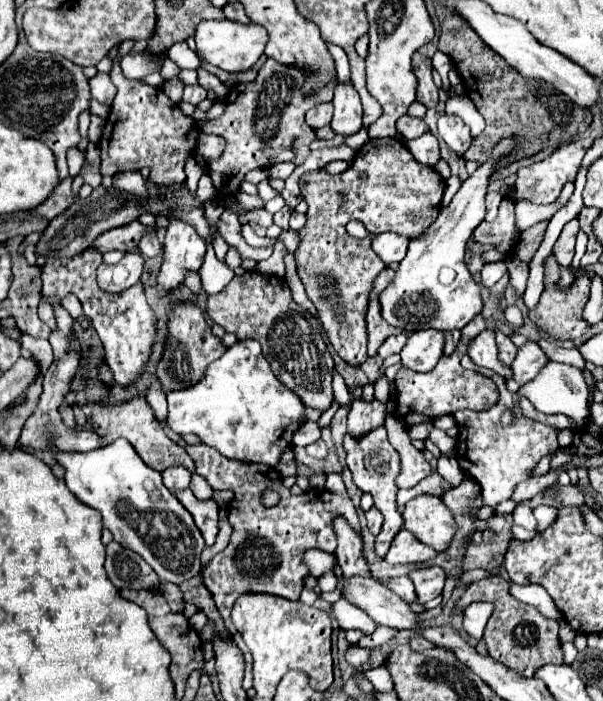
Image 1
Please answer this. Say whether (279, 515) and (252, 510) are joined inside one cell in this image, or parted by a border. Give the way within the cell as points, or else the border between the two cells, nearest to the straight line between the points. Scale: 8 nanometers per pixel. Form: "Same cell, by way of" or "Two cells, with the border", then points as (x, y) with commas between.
Same cell, by way of (265, 514)

